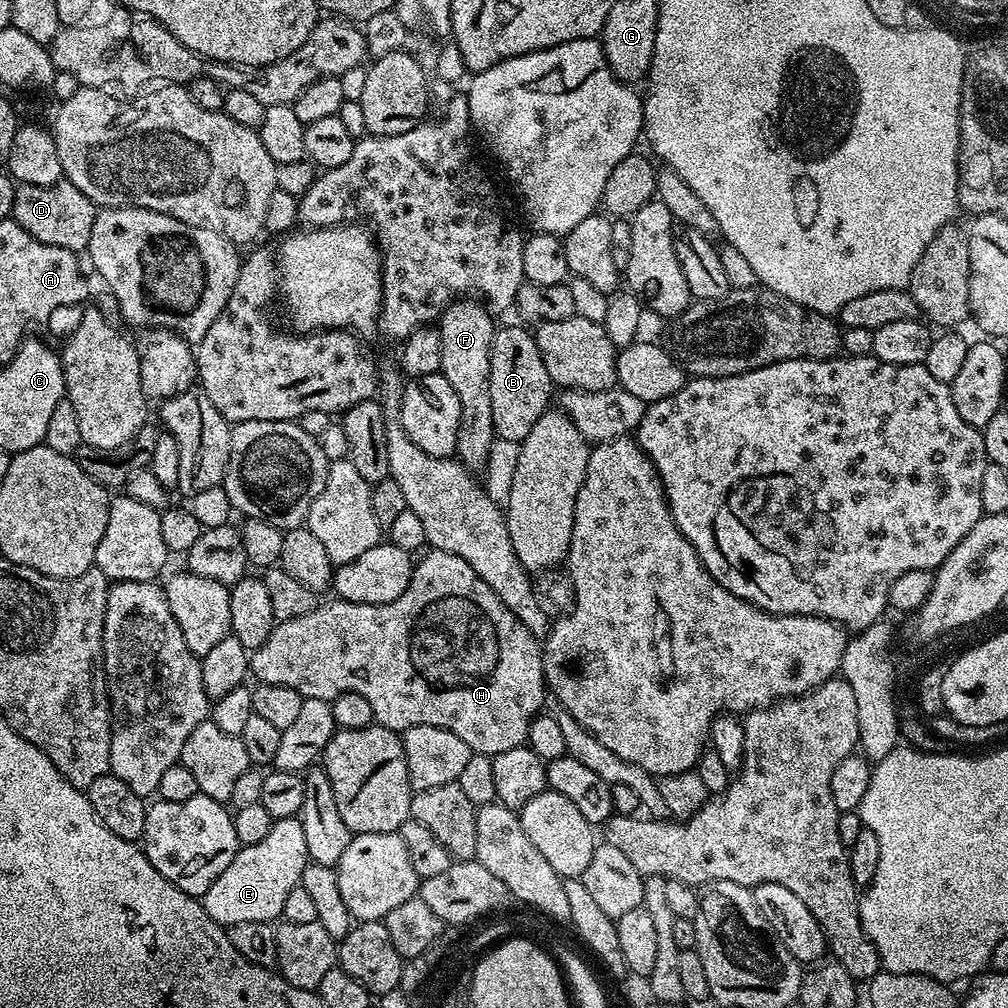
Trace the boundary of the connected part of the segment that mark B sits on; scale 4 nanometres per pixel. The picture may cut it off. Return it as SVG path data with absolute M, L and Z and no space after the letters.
M504 328L497 331L492 339L492 357L490 358L490 410L492 421L496 427L496 436L501 440L524 440L530 430L534 430L534 422L549 411L548 399L554 393L554 385L550 374L546 374L546 362L542 362L542 354L536 345L535 335L524 328Z

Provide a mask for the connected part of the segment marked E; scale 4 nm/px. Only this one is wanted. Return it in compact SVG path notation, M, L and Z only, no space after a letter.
M296 816L272 821L272 829L260 842L246 845L202 895L206 914L214 922L231 926L240 922L276 922L284 915L290 890L301 887L303 872L310 864L306 830Z

